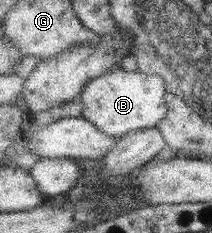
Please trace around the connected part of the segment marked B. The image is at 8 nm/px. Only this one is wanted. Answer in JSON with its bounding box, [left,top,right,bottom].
[78,67,168,138]

